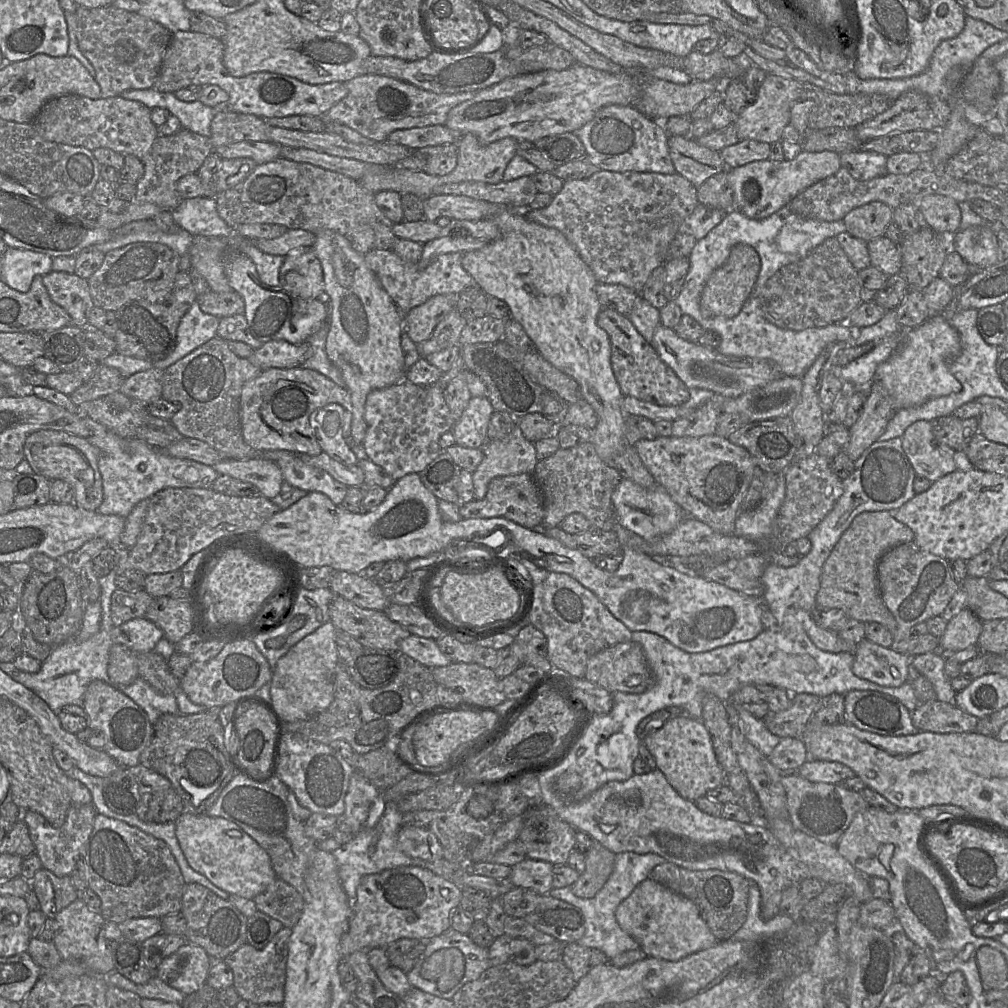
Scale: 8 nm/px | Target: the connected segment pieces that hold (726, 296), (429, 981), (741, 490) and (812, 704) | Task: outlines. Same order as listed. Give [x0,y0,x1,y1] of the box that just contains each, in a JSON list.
[[700,243,761,318],[407,928,490,999],[634,434,759,535],[763,693,821,738]]

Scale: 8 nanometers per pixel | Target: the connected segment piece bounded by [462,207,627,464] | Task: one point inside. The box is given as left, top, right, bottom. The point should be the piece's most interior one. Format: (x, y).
(534, 269)

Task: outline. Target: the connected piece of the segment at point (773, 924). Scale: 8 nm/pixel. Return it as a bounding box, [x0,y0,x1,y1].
[729,883,795,946]

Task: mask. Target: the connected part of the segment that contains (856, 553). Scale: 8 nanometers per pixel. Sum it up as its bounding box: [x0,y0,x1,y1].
[816,511,915,635]

